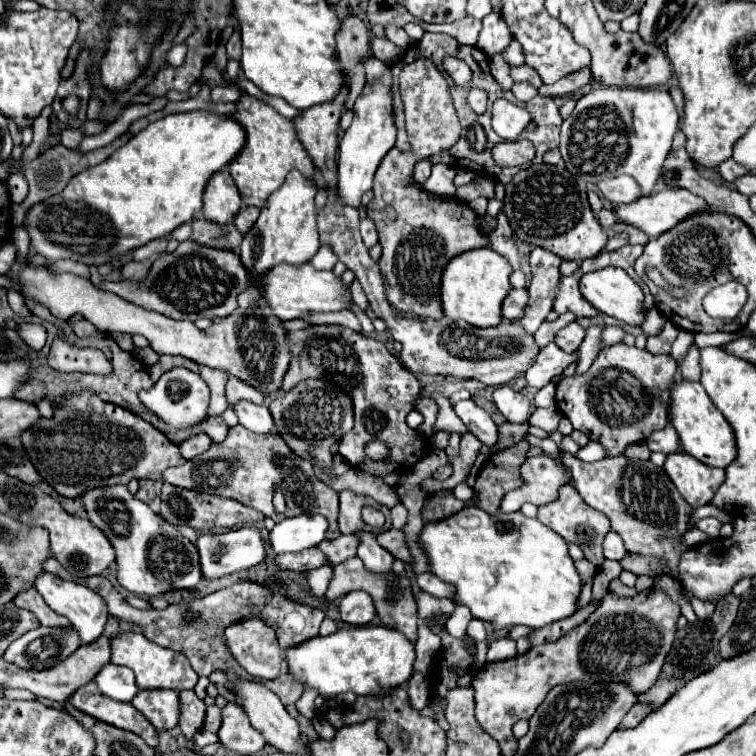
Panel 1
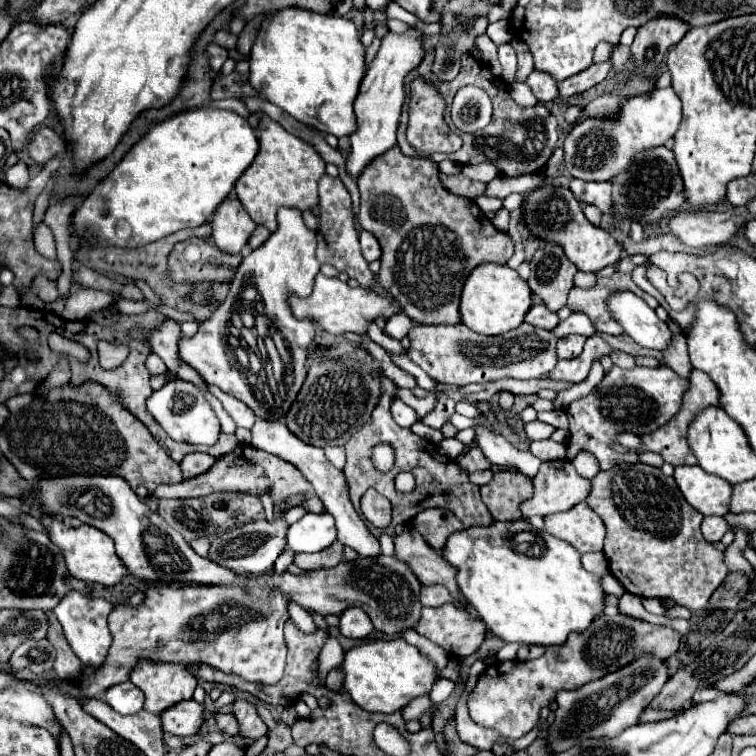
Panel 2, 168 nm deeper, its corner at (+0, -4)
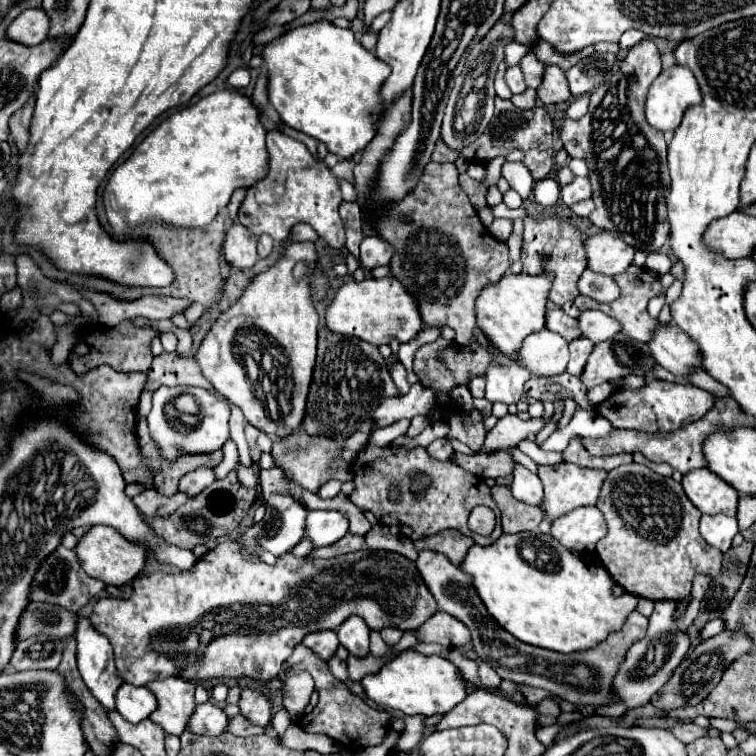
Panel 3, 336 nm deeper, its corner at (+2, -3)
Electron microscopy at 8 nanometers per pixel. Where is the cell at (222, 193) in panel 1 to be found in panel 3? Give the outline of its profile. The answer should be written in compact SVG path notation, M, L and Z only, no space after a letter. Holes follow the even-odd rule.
M237 221L231 223L227 229L227 235L225 235L223 255L231 267L235 267L239 271L251 269L257 261L255 235L249 229L245 229L241 223L237 223Z

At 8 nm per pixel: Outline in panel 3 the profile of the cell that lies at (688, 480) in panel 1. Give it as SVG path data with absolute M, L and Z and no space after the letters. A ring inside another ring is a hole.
M695 469L683 475L683 489L689 501L707 515L737 515L739 493L709 469Z

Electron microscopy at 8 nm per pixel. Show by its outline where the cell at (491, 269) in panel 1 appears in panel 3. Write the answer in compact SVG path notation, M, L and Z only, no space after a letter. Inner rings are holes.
M505 275L499 283L487 285L477 297L477 325L485 331L489 341L507 357L517 359L521 343L533 331L545 329L545 305L549 301L549 287L553 275Z

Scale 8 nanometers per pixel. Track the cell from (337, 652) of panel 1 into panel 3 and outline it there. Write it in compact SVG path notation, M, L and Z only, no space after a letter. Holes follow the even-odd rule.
M403 651L377 675L363 677L361 683L369 699L379 705L397 709L403 715L447 715L457 703L467 697L467 683L457 665L439 655L421 655L415 651Z

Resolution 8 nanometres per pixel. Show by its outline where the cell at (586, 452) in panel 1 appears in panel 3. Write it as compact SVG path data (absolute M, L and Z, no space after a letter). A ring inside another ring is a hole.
M515 465L515 473L513 473L513 485L511 485L511 493L515 499L533 505L533 507L541 507L541 499L543 499L543 485L541 479L537 475L533 475L529 469L525 469L523 465Z

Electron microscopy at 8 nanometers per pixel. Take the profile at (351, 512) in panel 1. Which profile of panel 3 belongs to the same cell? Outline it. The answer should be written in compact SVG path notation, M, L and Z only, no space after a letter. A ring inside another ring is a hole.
M367 445L359 451L359 455L353 463L353 473L355 473L353 481L355 481L357 489L353 491L351 501L359 509L371 511L379 519L379 523L397 525L401 529L401 533L413 541L435 535L445 529L457 529L463 535L471 537L477 545L491 545L489 541L497 539L497 535L501 535L499 521L497 521L497 527L491 537L479 537L473 531L469 531L469 527L467 527L467 517L469 517L471 509L477 505L491 507L497 513L497 519L501 519L497 505L491 497L491 489L485 485L485 481L477 475L463 471L459 465L455 465L451 461L431 459L425 449L421 449L421 455L411 455L409 449L397 447L397 445L387 445L387 447ZM411 471L421 471L431 477L431 487L421 495L421 499L415 499L413 493L409 493L409 477L407 475ZM391 487L397 487L401 491L399 501L389 499Z

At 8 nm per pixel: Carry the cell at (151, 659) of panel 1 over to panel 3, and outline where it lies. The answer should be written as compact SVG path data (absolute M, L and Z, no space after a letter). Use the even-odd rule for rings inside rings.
M167 677L157 679L147 687L155 693L159 701L159 709L149 719L161 725L165 733L179 737L187 729L187 723L197 707L195 683L181 677Z

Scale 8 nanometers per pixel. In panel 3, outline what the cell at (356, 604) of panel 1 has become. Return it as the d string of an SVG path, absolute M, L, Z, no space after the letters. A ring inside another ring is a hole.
M349 617L337 631L339 643L355 657L367 657L369 653L369 627L359 617Z

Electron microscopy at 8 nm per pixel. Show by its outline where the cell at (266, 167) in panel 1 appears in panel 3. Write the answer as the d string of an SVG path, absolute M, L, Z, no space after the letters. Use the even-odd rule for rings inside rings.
M279 131L267 133L267 149L269 149L269 175L247 191L237 221L245 225L255 237L267 233L277 243L287 239L295 223L309 223L331 249L343 249L345 231L337 213L343 199L339 181L331 173L331 169L327 169L325 163L321 161L317 163L303 143Z

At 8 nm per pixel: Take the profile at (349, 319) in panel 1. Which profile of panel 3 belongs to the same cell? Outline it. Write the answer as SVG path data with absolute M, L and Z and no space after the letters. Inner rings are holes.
M397 363L397 365L391 367L391 377L393 377L393 381L395 381L397 389L399 389L397 395L399 395L399 397L405 395L405 393L409 391L409 383L407 383L407 371L405 371L403 363Z

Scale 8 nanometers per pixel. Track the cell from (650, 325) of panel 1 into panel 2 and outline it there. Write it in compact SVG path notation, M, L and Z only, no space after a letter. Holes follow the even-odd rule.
M673 334L671 336L671 344L661 352L667 366L671 366L679 376L683 378L689 378L689 372L693 370L689 358L687 358L687 342L685 342L685 336L683 334Z

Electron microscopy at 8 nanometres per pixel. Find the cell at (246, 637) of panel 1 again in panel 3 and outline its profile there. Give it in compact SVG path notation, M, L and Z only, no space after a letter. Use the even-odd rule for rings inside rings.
M223 541L219 543L213 551L207 551L199 563L193 567L193 571L185 571L185 573L143 573L133 581L133 593L129 599L113 599L113 597L105 597L99 599L93 607L93 613L89 615L89 621L93 623L93 627L97 631L101 631L110 641L113 646L114 660L121 677L137 687L143 687L155 679L165 679L165 677L181 677L181 679L253 679L253 681L271 681L275 677L279 677L283 673L283 663L289 659L289 655L293 653L293 647L299 645L303 641L305 635L315 633L315 631L335 631L339 629L339 625L351 617L351 615L359 615L369 629L373 631L381 631L383 627L397 627L401 631L411 631L421 627L421 623L425 623L433 613L437 611L437 603L431 595L431 591L427 589L425 581L421 579L417 567L413 561L409 561L407 557L393 553L393 551L373 551L373 549L361 549L355 553L347 553L341 557L333 557L333 559L297 559L291 553L285 553L281 557L277 557L275 565L267 565L261 563L253 557L247 557L247 553L241 549L241 543L237 541Z

